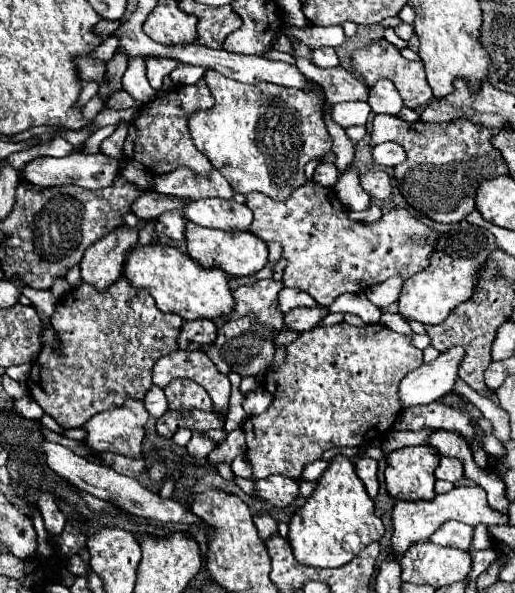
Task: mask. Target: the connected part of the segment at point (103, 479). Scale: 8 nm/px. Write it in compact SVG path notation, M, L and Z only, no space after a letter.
M44 443L44 453L46 453L46 463L50 465L50 469L54 469L58 475L62 475L64 479L68 479L70 483L74 483L76 487L80 487L86 493L92 493L98 499L108 499L118 503L120 507L124 507L126 511L134 513L134 515L142 515L142 517L150 517L150 519L158 519L162 523L202 523L196 515L188 513L182 505L178 505L172 499L160 499L156 493L150 493L148 489L134 485L138 483L132 477L120 475L108 467L96 465L84 457L74 455L70 449L58 445L58 443Z

